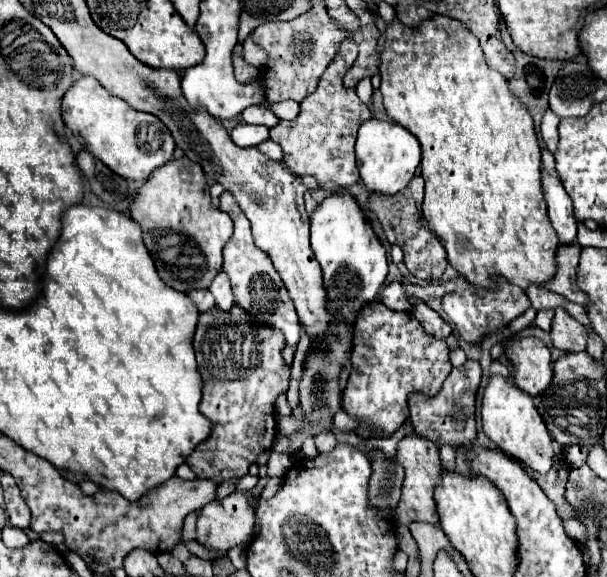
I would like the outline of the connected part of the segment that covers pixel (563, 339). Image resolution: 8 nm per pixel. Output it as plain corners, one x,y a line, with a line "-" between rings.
562,308
556,310
550,336
552,336
554,348
558,350
564,350
564,352
584,352
586,350
586,338
588,338
586,328
574,318
570,318

